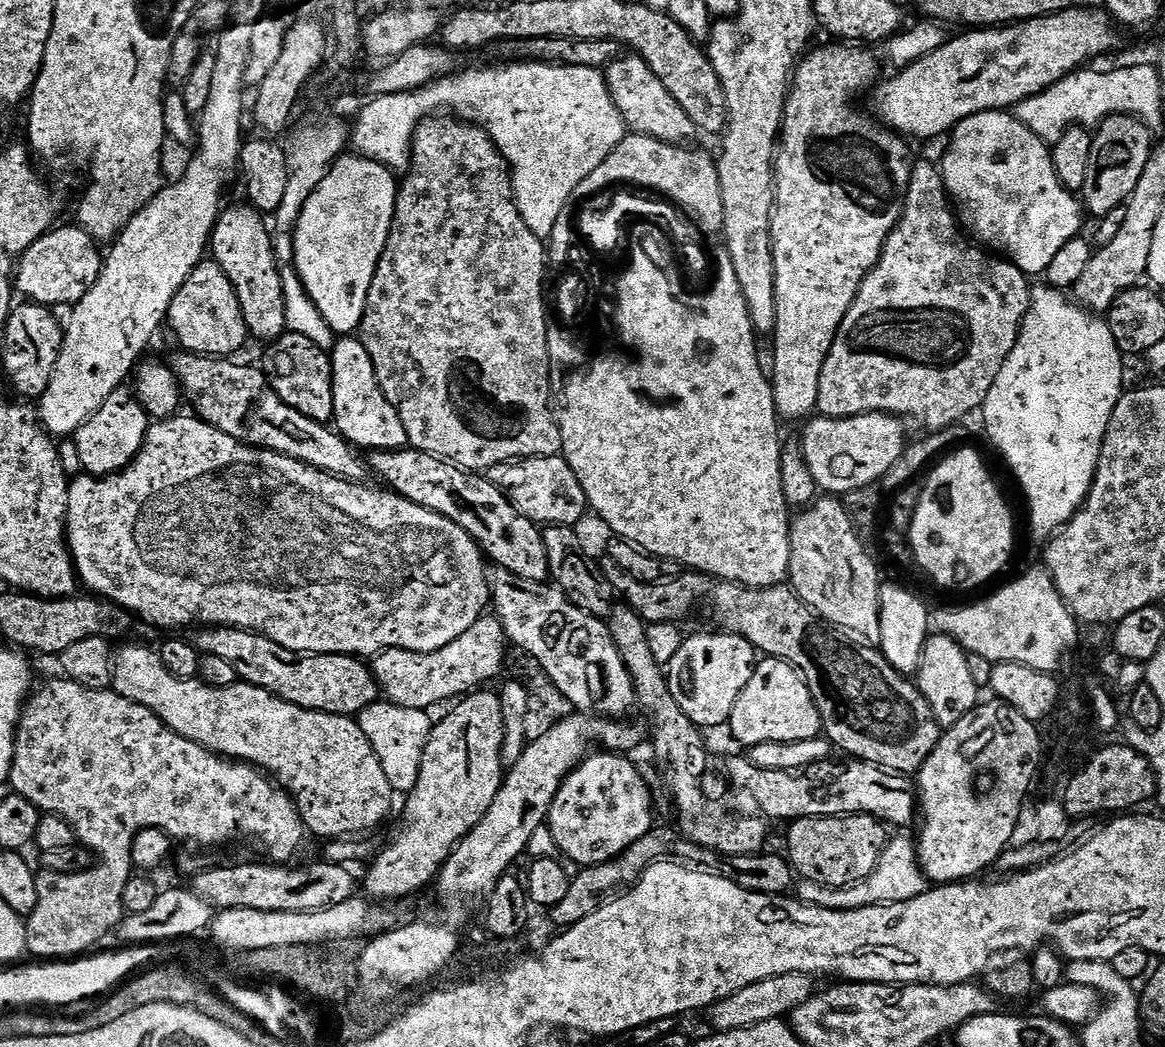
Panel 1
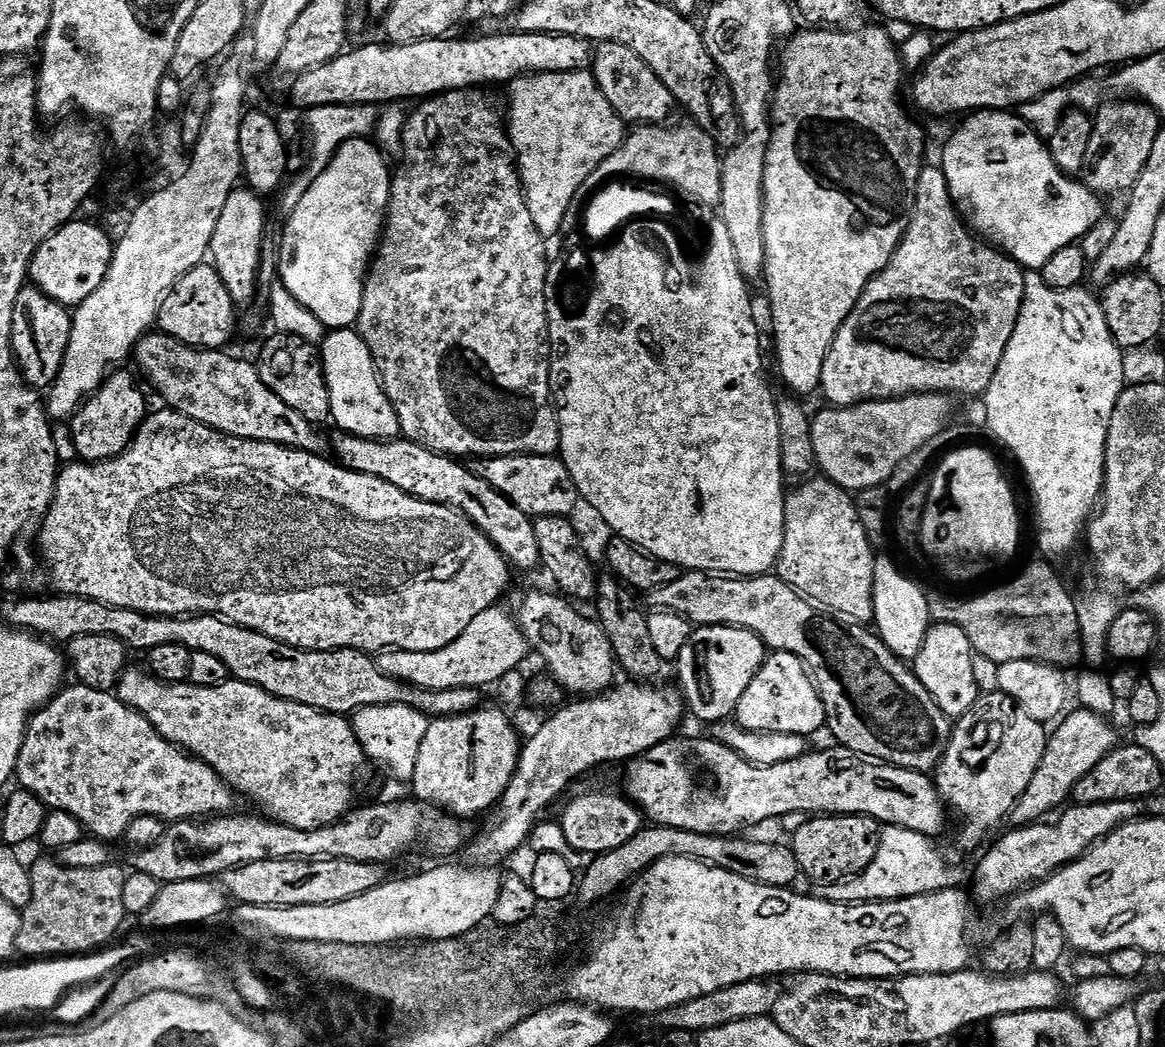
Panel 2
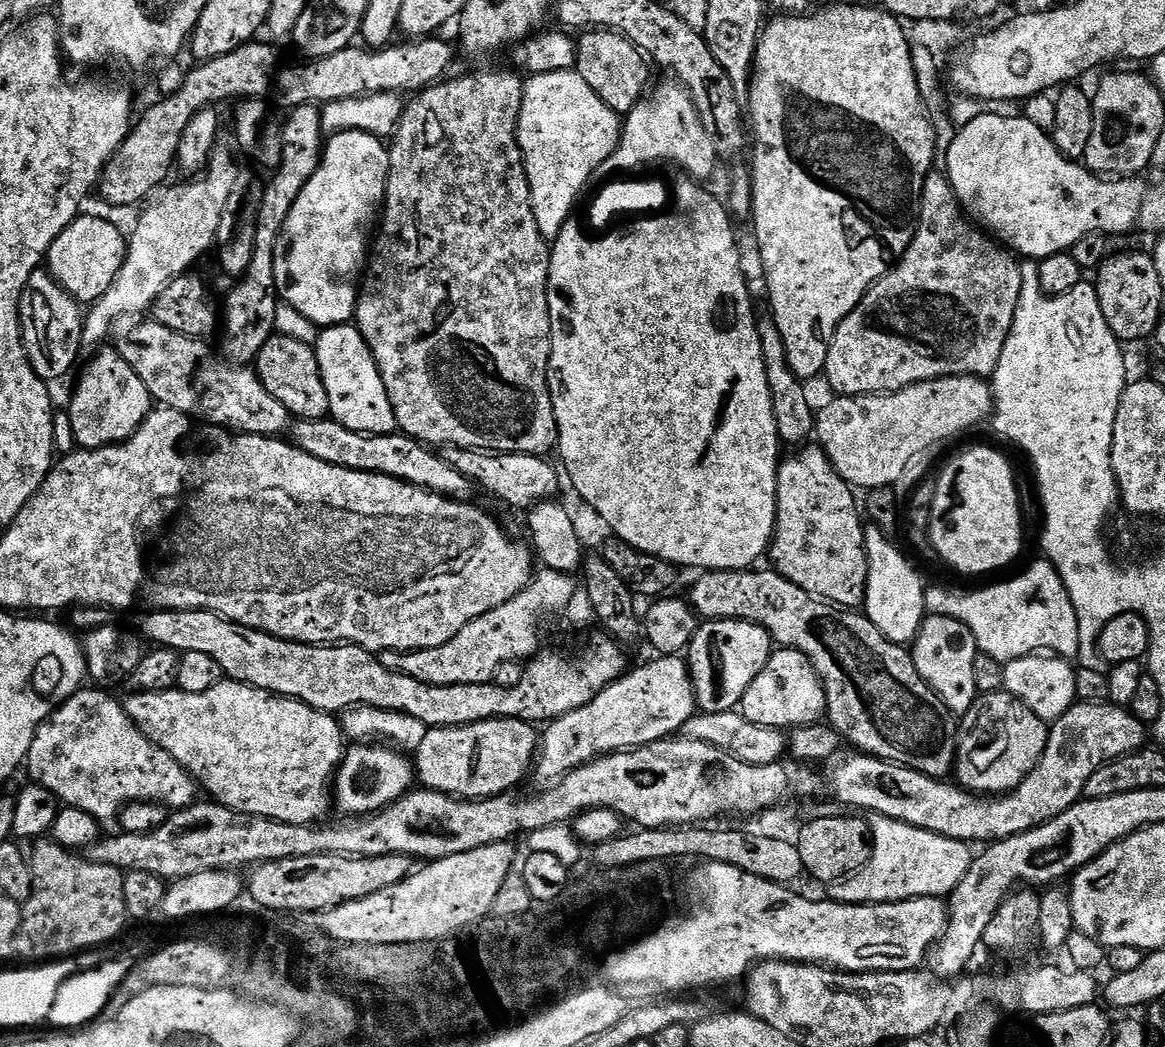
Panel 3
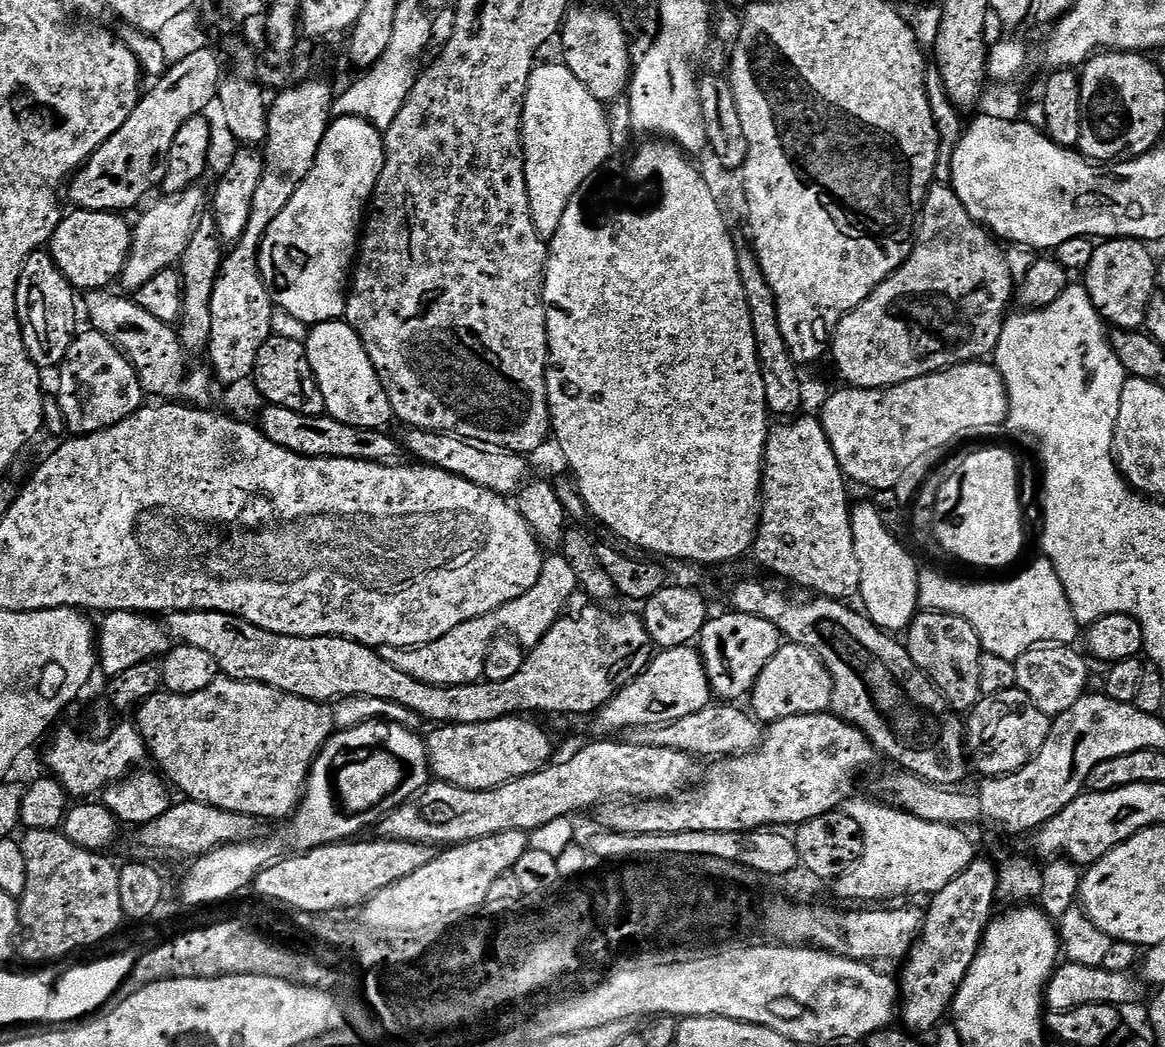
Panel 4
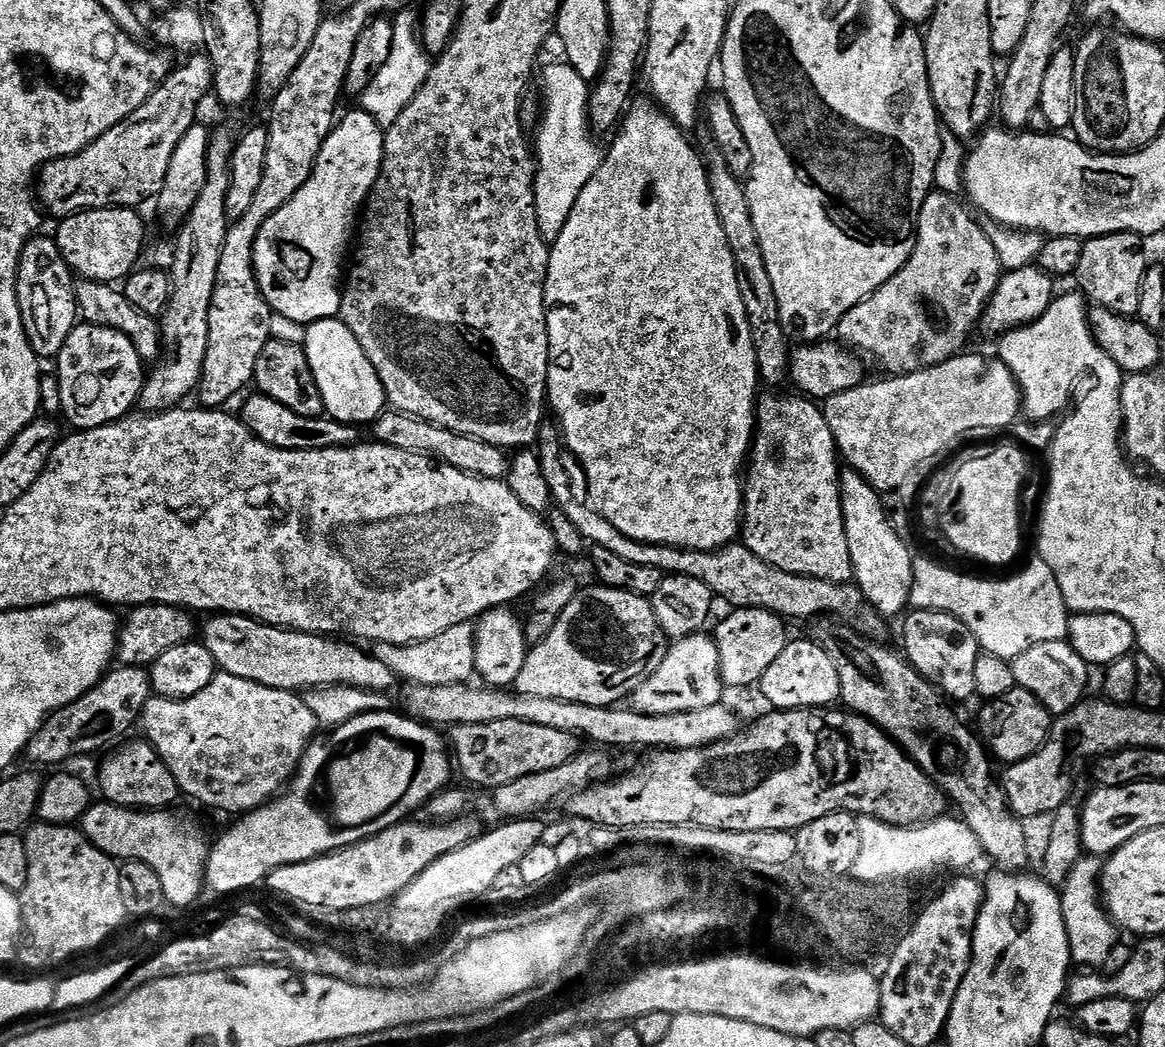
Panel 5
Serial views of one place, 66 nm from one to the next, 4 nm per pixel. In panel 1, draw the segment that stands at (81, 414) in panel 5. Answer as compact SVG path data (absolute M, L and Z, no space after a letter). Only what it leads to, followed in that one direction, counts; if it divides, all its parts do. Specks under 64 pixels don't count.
M121 386L102 402L102 406L77 430L75 434L78 446L78 458L82 458L84 472L89 476L103 478L115 476L117 472L128 468L142 450L148 433L150 417L139 400L127 387Z

